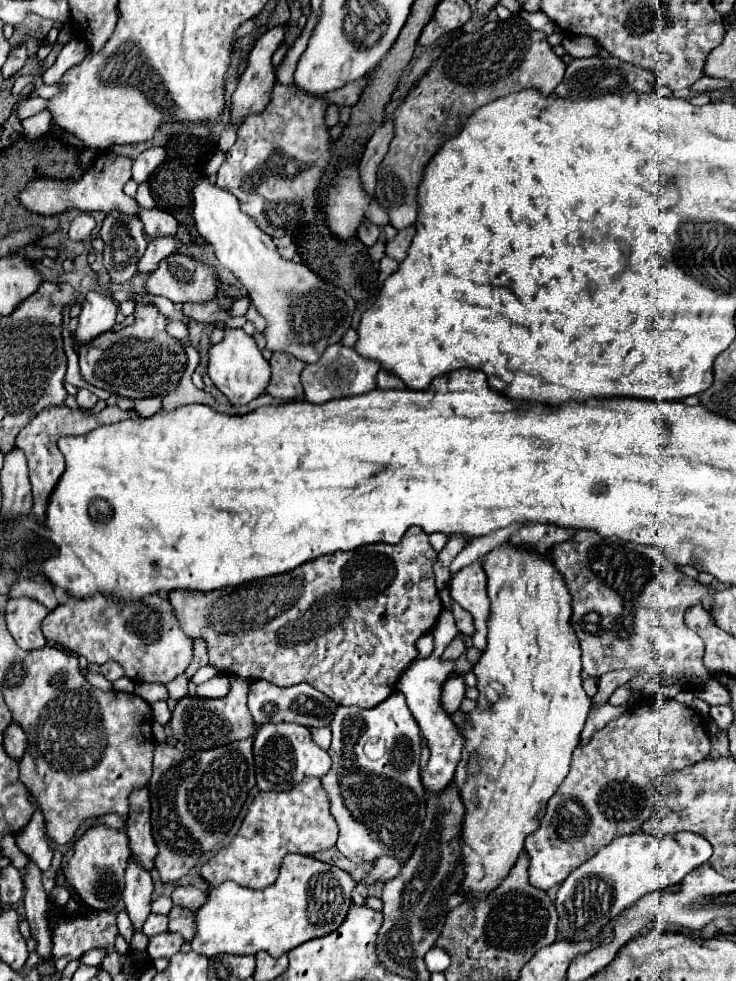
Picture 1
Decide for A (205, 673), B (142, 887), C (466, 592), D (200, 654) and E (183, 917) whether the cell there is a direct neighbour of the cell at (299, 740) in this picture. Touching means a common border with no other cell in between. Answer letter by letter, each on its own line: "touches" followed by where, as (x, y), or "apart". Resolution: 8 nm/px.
A: apart
B: apart
C: apart
D: apart
E: apart

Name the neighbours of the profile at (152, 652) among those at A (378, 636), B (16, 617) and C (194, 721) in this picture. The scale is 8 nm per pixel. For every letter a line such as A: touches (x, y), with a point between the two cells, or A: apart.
A: touches (177, 619)
B: touches (42, 630)
C: apart

